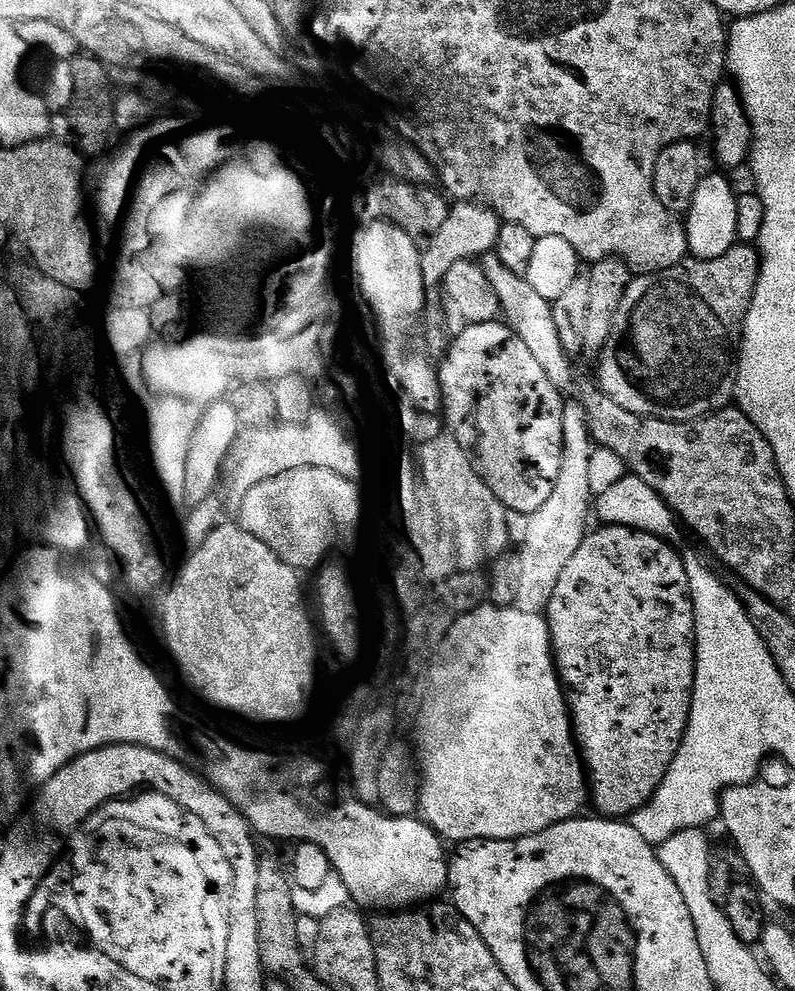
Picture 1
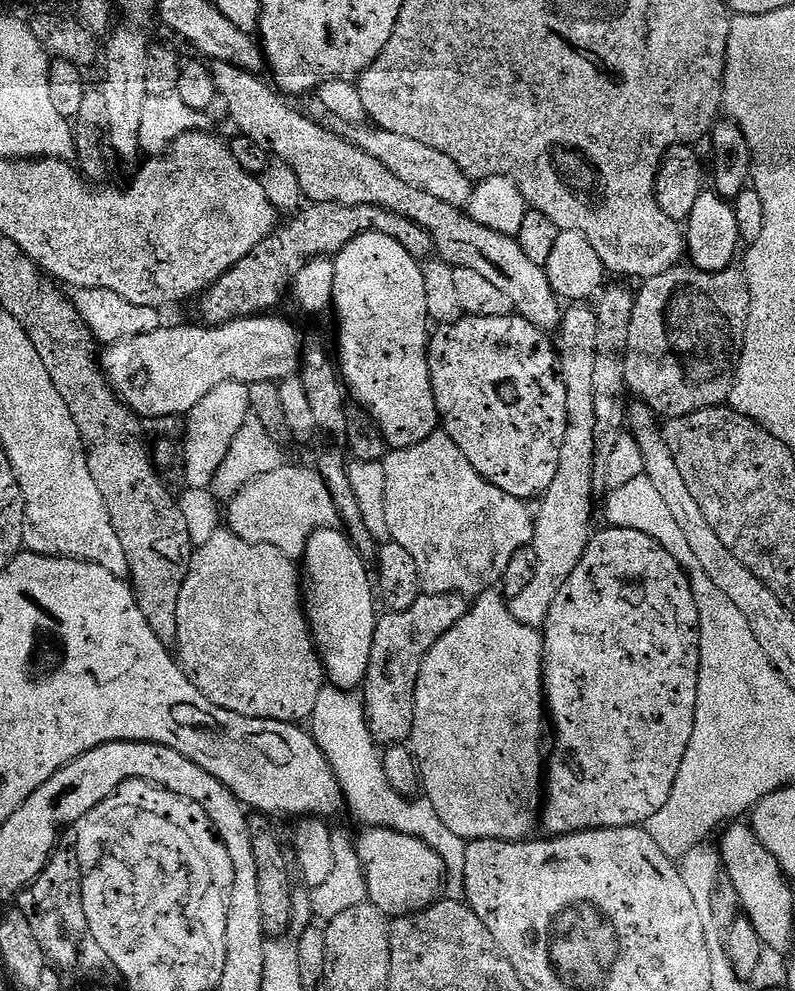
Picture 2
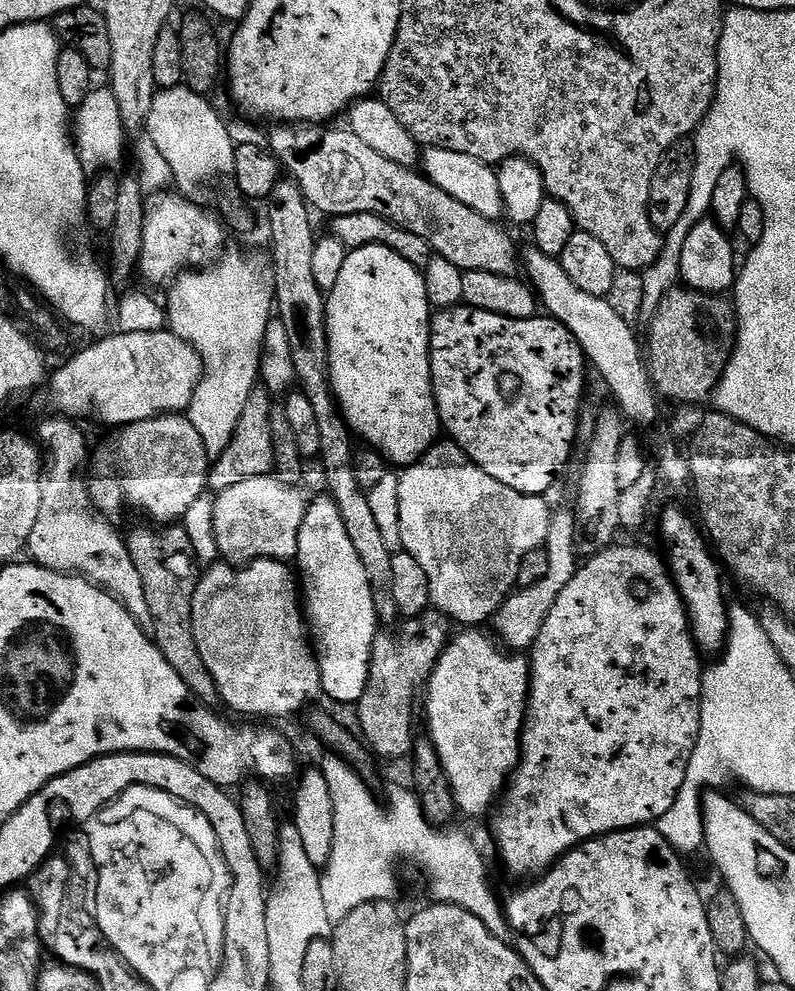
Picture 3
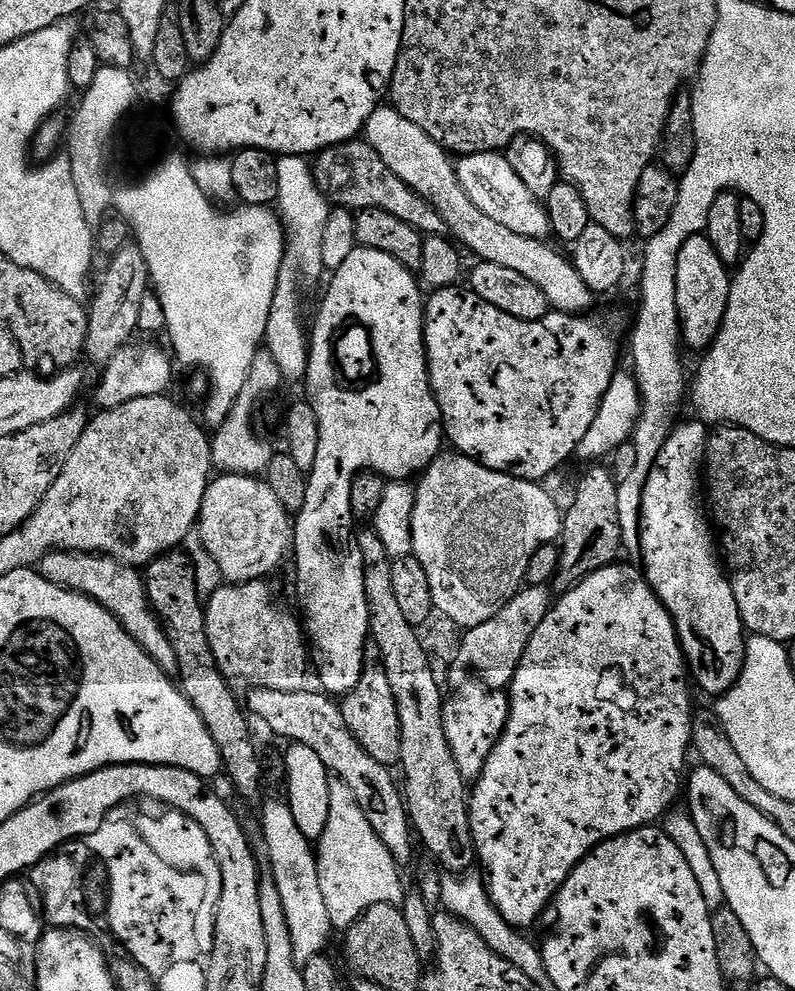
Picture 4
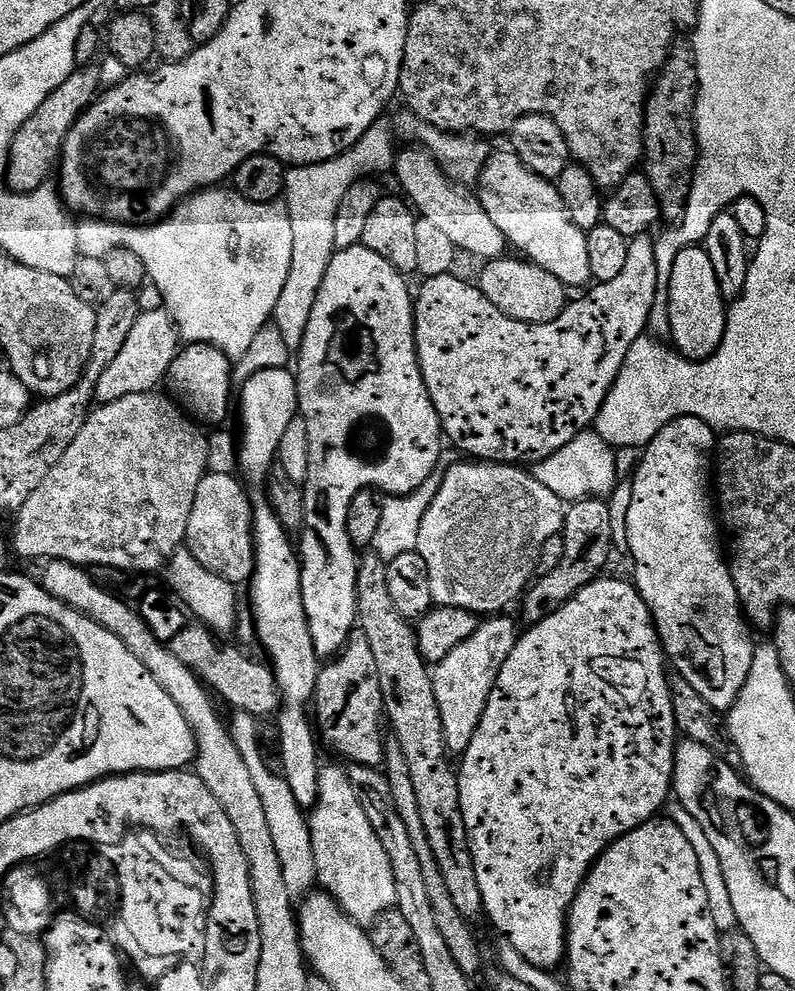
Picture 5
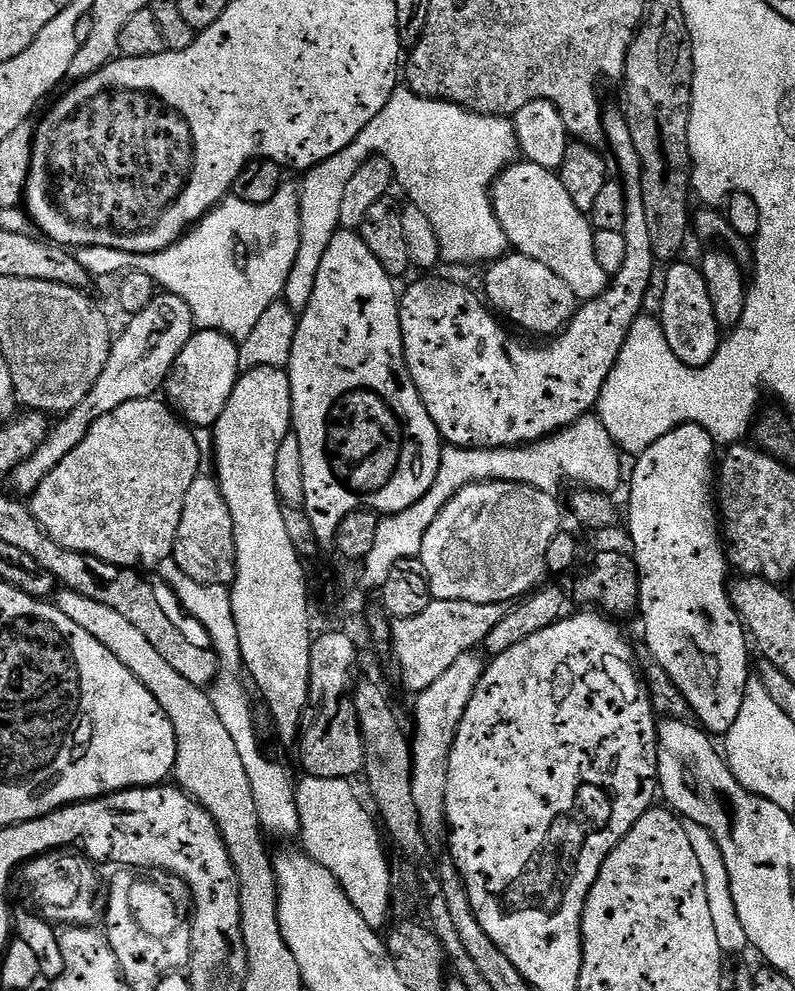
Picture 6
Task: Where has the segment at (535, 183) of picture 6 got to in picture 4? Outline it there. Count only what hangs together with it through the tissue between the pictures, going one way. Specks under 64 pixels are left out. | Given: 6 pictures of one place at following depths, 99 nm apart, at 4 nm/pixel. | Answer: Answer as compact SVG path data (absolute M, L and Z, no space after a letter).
M479 152L469 156L460 156L455 161L458 182L462 182L462 190L470 196L470 202L494 218L494 222L502 222L514 234L529 236L535 240L544 240L549 235L548 209L541 201L526 190L518 174L514 174L514 166L510 166L507 155L500 152Z

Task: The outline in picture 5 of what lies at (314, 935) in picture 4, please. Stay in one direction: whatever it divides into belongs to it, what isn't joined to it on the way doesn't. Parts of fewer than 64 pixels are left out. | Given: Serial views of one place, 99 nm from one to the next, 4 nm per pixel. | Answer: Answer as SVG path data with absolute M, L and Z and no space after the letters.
M236 712L230 720L232 737L242 754L246 758L246 767L250 769L250 779L254 781L254 790L258 790L262 807L266 813L266 822L270 826L270 835L274 837L274 846L278 850L278 859L282 862L282 875L286 881L286 890L290 890L293 898L304 898L317 887L316 863L314 862L314 842L310 838L309 817L305 809L298 806L294 793L284 781L279 771L272 772L270 765L264 761L260 753L260 744L256 741L257 717Z

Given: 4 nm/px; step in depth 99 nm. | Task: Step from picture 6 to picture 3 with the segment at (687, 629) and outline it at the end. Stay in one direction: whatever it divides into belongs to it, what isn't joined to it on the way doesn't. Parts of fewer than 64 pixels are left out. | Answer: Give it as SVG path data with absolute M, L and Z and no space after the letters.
M668 508L660 516L660 536L668 540L669 546L672 547L668 556L666 555L666 564L670 569L672 583L680 591L684 606L688 609L688 623L692 629L692 638L696 641L696 646L701 653L720 654L723 653L728 639L730 608L729 605L724 605L724 588L720 585L721 565L716 563L705 537L701 535L698 528L697 532L691 518L680 508Z

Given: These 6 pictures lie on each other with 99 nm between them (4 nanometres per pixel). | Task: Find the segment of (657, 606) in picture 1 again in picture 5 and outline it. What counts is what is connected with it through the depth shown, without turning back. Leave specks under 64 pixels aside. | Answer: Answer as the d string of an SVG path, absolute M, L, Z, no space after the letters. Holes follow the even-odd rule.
M597 578L597 579L594 579L594 580L592 580L592 581L590 581L590 582L589 582L589 584L587 584L587 585L586 585L586 587L584 587L584 588L583 588L583 589L582 589L582 590L578 590L578 594L574 594L574 598L573 598L573 599L572 599L572 600L571 600L571 601L570 601L570 602L566 602L566 603L565 603L565 604L563 604L563 606L561 606L561 607L560 607L560 608L559 608L559 610L557 610L557 611L556 611L556 612L555 612L555 613L554 613L554 614L550 614L550 618L546 618L546 619L545 619L545 620L543 620L543 621L542 621L542 622L541 622L541 624L534 624L534 625L531 625L531 627L529 627L529 628L528 628L528 629L527 629L527 631L528 631L528 633L526 633L526 634L525 634L525 636L524 636L524 633L523 633L523 635L521 635L521 636L520 636L520 637L519 637L519 639L517 639L517 642L516 642L516 645L515 645L515 646L514 646L514 650L510 650L510 658L506 658L506 666L502 666L502 670L501 670L501 671L500 671L500 673L499 673L499 674L498 674L498 682L497 682L497 683L496 683L496 685L495 685L495 686L494 686L494 690L493 690L493 691L492 691L492 693L491 693L491 694L490 694L490 702L486 702L486 710L485 710L485 711L484 711L484 713L483 713L483 714L482 714L482 718L481 718L481 719L480 719L480 725L479 725L479 726L478 726L478 730L477 730L477 731L476 731L476 733L475 733L475 734L474 734L474 738L473 738L473 739L472 739L472 741L471 741L471 742L470 742L470 746L469 746L469 747L468 747L468 749L466 749L466 751L464 751L464 753L462 753L462 759L461 759L461 760L464 760L464 761L462 761L462 762L461 762L461 764L458 764L458 775L459 775L459 777L460 777L460 801L461 801L461 802L462 802L462 818L466 818L466 834L467 834L467 835L468 835L468 841L469 841L469 842L470 842L470 854L471 854L471 855L472 855L472 857L473 857L473 858L474 858L474 871L475 871L475 872L476 872L476 873L477 873L477 874L478 874L478 890L482 890L482 902L483 902L483 903L484 903L484 916L485 916L485 917L486 917L486 920L489 920L489 922L490 922L490 923L492 923L492 924L493 924L493 926L494 926L494 927L496 927L496 928L497 928L497 930L498 930L498 931L500 931L500 932L501 932L501 934L502 934L502 935L504 935L504 937L503 937L503 939L504 939L504 940L505 940L505 941L506 941L506 942L507 942L507 944L509 944L509 945L510 945L510 946L514 946L514 950L518 950L518 954L522 954L522 958L526 958L526 962L530 962L530 963L531 963L531 964L532 964L532 965L534 965L534 966L535 966L535 968L546 968L546 969L549 969L549 970L556 970L556 967L558 967L558 966L559 966L559 964L560 964L560 967L561 967L561 965L563 965L563 964L564 964L564 963L565 963L565 960L566 960L566 953L567 953L567 950L568 950L568 938L567 938L567 935L568 935L568 912L569 912L569 910L570 910L570 909L571 909L571 908L572 908L572 901L573 901L573 900L575 900L575 899L576 899L576 889L577 889L577 888L580 888L580 887L581 887L581 886L583 886L583 884L584 884L584 880L585 880L585 879L586 879L586 877L588 877L588 872L589 872L589 871L590 871L590 870L591 870L591 869L592 869L592 866L593 866L593 864L595 864L595 862L596 862L596 859L598 859L598 858L599 858L599 857L600 857L600 855L601 855L601 854L602 854L602 853L603 853L603 852L604 852L604 851L606 851L606 850L607 850L607 849L608 849L608 847L610 847L610 845L611 845L611 844L613 844L613 843L614 843L614 841L615 841L615 840L616 840L616 837L618 837L618 836L623 836L623 835L624 835L624 833L625 833L625 831L626 831L626 830L625 830L625 828L626 828L626 825L624 825L624 824L623 824L623 822L622 822L622 821L620 821L620 820L632 820L632 821L631 821L631 822L643 822L643 821L645 821L645 820L647 820L647 819L649 819L649 816L650 816L650 814L652 814L652 813L655 813L655 812L652 812L652 811L654 811L654 810L655 810L655 808L656 808L656 804L660 804L660 803L662 803L662 802L663 802L663 800L664 800L664 795L666 795L666 794L667 794L667 792L668 792L668 795L669 795L669 793L671 793L671 792L672 792L672 791L673 791L673 786L672 786L672 775L673 775L673 774L674 774L674 758L675 758L675 757L676 757L676 746L677 746L677 743L678 743L678 733L677 733L677 731L676 731L676 719L675 719L675 718L674 718L674 702L673 702L673 701L672 701L672 686L671 686L671 683L670 683L670 672L669 672L669 669L668 669L668 668L667 668L667 667L666 667L666 657L665 657L665 655L664 655L664 647L662 647L662 646L661 646L661 645L660 645L660 635L659 635L659 634L658 634L658 630L657 630L657 629L656 629L656 623L655 623L655 622L653 622L653 620L652 620L652 611L651 611L651 610L649 610L649 608L648 608L648 604L647 604L647 602L646 602L646 601L644 601L644 599L643 599L643 598L642 598L642 594L641 594L641 593L640 593L640 592L639 592L639 591L638 591L638 590L637 590L637 588L636 588L636 585L635 585L635 583L633 583L633 581L632 581L632 580L631 580L631 579L628 579L628 580L604 580L604 579L605 579L605 578ZM664 664L665 664L665 668L666 668L666 669L664 669ZM667 671L668 671L668 672L667 672ZM607 776L608 776L608 816L609 816L609 817L608 817L608 816L607 816L607 814L606 814L606 813L604 813L604 812L592 812L592 811L594 811L594 810L595 810L595 808L596 808L596 807L598 807L598 806L599 806L599 804L600 804L600 799L602 799L602 798L603 798L603 796L604 796L604 784L603 784L603 780L604 780L604 779L606 779L606 778L607 778ZM584 808L585 808L585 810L586 810L586 811L588 811L588 812L592 812L592 813L590 813L590 814L589 814L589 816L587 816L587 814L586 814L586 813L584 813ZM611 819L612 819L612 820L616 820L616 821L612 821L612 820L611 820ZM587 820L588 820L588 821L587 821ZM584 823L585 823L585 824L584 824ZM568 836L569 836L569 838L570 838L570 839L572 839L572 841L570 841L570 842L569 842L569 844L568 844ZM587 840L593 840L593 844L592 844L592 848L588 848L588 844L587 844ZM567 844L568 844L568 848L569 848L569 850L570 850L570 851L572 851L572 853L570 853L570 854L569 854L569 856L568 856L568 864L569 864L569 866L570 866L570 867L572 867L572 868L573 868L573 870L574 870L574 871L576 871L576 877L574 877L574 878L573 878L573 880L572 880L572 884L560 884L560 860L559 860L559 856L560 856L560 851L562 851L562 850L563 850L563 848L564 848L564 847L566 847L566 846L567 846Z

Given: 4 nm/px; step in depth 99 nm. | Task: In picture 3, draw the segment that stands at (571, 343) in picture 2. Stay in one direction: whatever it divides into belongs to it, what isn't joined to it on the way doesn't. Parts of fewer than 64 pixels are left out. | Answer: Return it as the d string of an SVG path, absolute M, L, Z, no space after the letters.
M571 507L556 508L550 518L550 534L543 547L548 554L548 565L542 582L534 582L534 586L513 591L504 601L504 605L496 611L494 625L495 635L499 643L508 650L528 650L535 644L542 630L542 622L546 622L546 614L554 610L554 602L558 602L558 594L574 578L578 567L578 545L576 543L576 513Z

